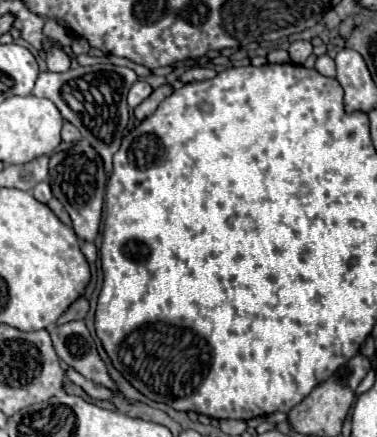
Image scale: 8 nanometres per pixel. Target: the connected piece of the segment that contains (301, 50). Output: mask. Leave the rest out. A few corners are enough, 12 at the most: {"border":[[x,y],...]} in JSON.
{"border":[[307,40],[289,46],[291,62],[303,64],[313,46]]}

